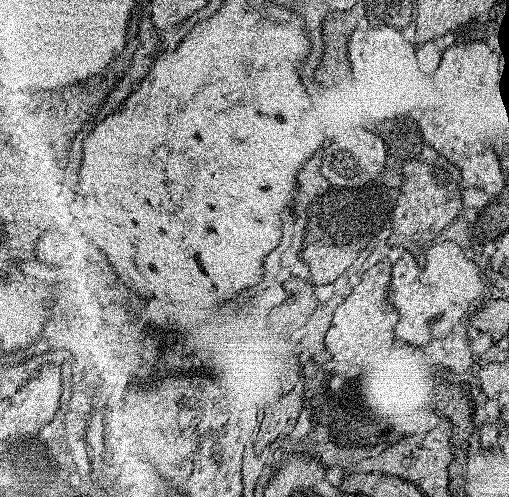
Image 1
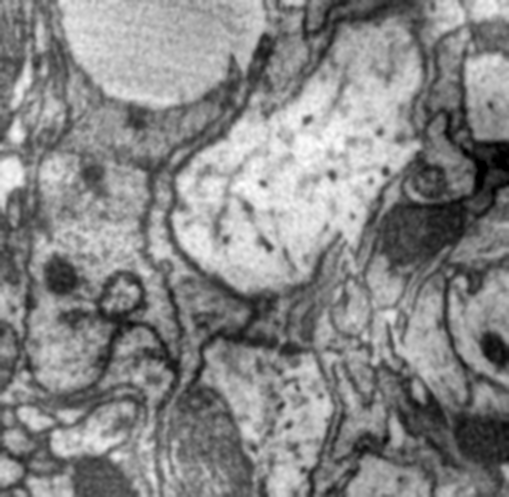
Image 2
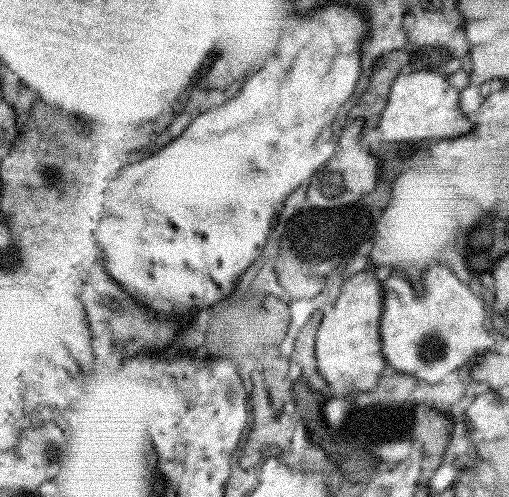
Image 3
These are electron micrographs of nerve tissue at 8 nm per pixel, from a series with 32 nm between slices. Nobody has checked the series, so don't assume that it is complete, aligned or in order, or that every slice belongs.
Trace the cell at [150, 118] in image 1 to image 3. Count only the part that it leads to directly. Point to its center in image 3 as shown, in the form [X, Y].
[181, 225]

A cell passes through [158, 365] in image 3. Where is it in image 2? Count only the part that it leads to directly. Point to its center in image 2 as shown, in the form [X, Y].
[244, 441]

